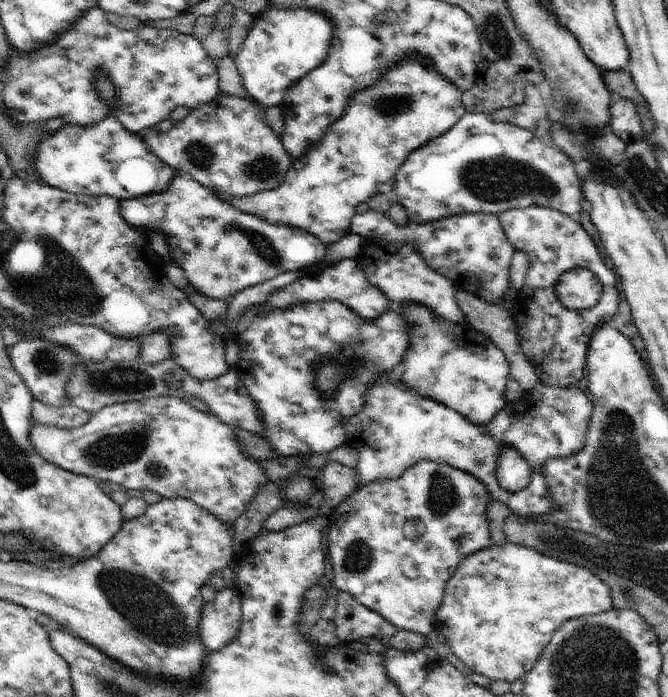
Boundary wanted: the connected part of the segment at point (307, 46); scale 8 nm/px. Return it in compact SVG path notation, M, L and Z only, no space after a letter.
M272 4L253 18L253 25L235 57L235 63L244 88L252 98L265 108L280 106L286 90L326 60L334 30L332 21L318 11L302 7L278 10Z

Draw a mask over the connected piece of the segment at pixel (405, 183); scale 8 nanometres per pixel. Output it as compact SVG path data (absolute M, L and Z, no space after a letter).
M466 113L450 130L413 150L394 176L392 197L401 204L409 222L426 224L459 214L502 214L507 210L539 206L560 210L568 216L580 212L580 180L572 160L544 144L536 134L521 126L492 121L482 113Z

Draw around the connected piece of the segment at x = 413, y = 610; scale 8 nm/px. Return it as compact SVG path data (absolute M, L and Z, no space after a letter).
M422 460L414 466L410 466L402 474L402 478L398 478L398 480L376 480L376 482L370 482L370 484L360 487L360 490L356 490L350 498L346 498L340 506L336 506L332 510L332 514L326 518L328 525L328 552L330 553L330 562L335 574L333 582L336 588L339 591L348 592L360 604L378 612L399 629L404 628L404 630L420 632L420 634L427 637L436 628L436 614L438 614L438 608L440 608L441 600L444 598L446 583L454 576L458 564L464 558L468 558L468 556L475 552L480 552L480 550L486 550L492 544L488 530L489 520L487 514L488 504L492 500L486 484L480 482L472 474L468 474L464 470L458 470L458 468L448 464L442 464L442 462L432 462L430 460Z

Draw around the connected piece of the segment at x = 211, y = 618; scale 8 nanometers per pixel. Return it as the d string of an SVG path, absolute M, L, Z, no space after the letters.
M226 587L225 590L217 592L216 600L206 603L202 610L202 626L200 626L202 644L209 652L218 652L238 636L240 626L242 626L242 600L233 589Z

